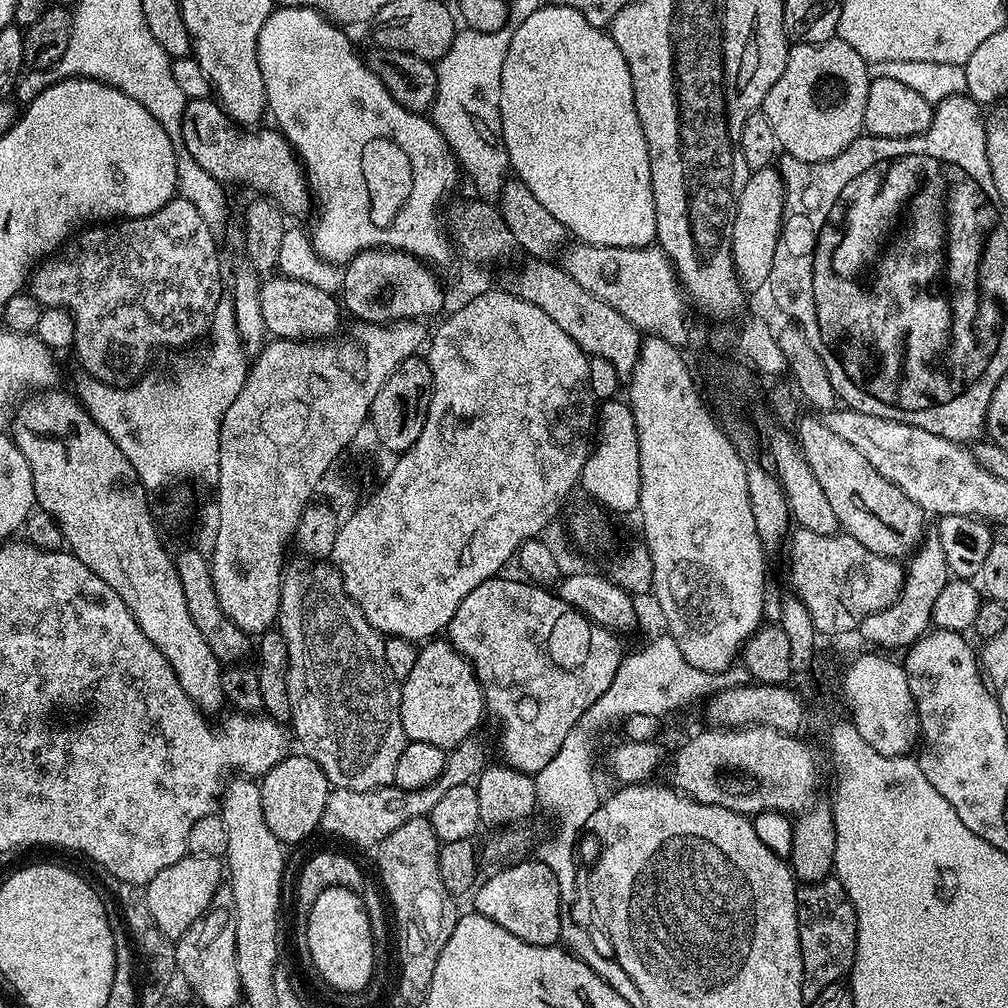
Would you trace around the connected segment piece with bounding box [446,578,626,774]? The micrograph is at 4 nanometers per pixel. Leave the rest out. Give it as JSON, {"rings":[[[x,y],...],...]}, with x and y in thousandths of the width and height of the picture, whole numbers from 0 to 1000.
{"rings":[[[489,573],[478,577],[478,581],[470,581],[470,585],[466,585],[462,593],[458,593],[458,601],[450,605],[450,613],[443,621],[442,634],[445,639],[450,640],[457,651],[468,658],[468,664],[472,666],[472,672],[480,686],[480,701],[483,709],[489,710],[496,717],[496,746],[500,749],[497,750],[499,757],[505,758],[507,762],[512,762],[518,767],[531,768],[538,764],[538,760],[542,760],[542,756],[546,756],[546,752],[550,752],[550,748],[554,748],[554,744],[558,744],[558,736],[562,736],[562,728],[569,724],[573,712],[577,712],[577,708],[581,708],[581,704],[585,704],[585,700],[589,700],[589,696],[593,696],[597,688],[601,688],[605,677],[609,677],[609,669],[613,661],[620,653],[621,643],[615,640],[616,632],[606,623],[590,619],[579,608],[563,602],[563,597],[551,586],[531,577],[521,577],[519,574],[516,574],[517,576],[496,574]]]}

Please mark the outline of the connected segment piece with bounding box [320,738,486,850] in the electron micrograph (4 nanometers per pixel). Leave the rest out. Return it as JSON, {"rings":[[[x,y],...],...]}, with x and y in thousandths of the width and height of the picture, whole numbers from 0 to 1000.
{"rings":[[[472,732],[459,734],[455,742],[447,743],[440,766],[425,782],[403,784],[386,780],[372,782],[366,786],[347,784],[346,782],[329,782],[323,792],[323,804],[319,804],[317,821],[337,833],[346,833],[349,837],[358,837],[366,843],[372,842],[384,829],[391,827],[399,815],[407,815],[416,810],[425,810],[437,795],[438,788],[450,780],[469,777],[482,761],[480,742]]]}

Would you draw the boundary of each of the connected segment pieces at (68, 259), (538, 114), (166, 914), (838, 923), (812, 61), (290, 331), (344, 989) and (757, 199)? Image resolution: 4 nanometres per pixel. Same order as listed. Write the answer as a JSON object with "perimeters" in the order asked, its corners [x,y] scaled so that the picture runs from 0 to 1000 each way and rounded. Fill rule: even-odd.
{"perimeters":[[[[172,196],[148,214],[120,216],[80,229],[33,269],[30,291],[44,306],[61,305],[70,310],[75,322],[73,346],[90,376],[123,383],[144,372],[147,356],[158,345],[179,345],[207,332],[210,313],[220,297],[214,234],[192,200]]],[[[548,2],[545,8],[544,5],[537,6],[534,11],[527,12],[512,25],[514,26],[508,32],[508,41],[498,67],[496,98],[498,133],[507,170],[534,196],[534,200],[538,200],[538,204],[542,204],[542,208],[546,208],[546,212],[550,212],[550,216],[558,220],[558,224],[563,226],[572,239],[614,246],[644,245],[651,238],[651,205],[645,177],[645,153],[641,137],[637,133],[637,121],[629,105],[629,85],[625,77],[625,65],[621,65],[621,58],[617,58],[617,50],[613,50],[613,46],[602,31],[589,27],[585,22],[581,22],[576,12],[558,6],[555,2]]],[[[188,847],[173,855],[173,859],[165,859],[165,863],[157,863],[157,867],[153,867],[153,871],[145,879],[145,894],[148,895],[149,906],[157,923],[167,929],[168,933],[176,934],[194,912],[205,905],[213,885],[219,878],[220,853],[217,849]]],[[[828,871],[791,880],[790,906],[798,959],[796,990],[805,994],[813,991],[815,982],[834,975],[844,965],[849,949],[849,908],[839,879]]],[[[826,38],[815,42],[814,44],[791,44],[787,43],[782,50],[782,61],[780,62],[780,69],[776,69],[776,77],[772,77],[772,81],[768,81],[768,85],[764,85],[764,89],[760,93],[756,109],[760,113],[760,117],[764,117],[764,122],[768,124],[768,133],[772,133],[772,141],[775,148],[779,152],[783,151],[790,159],[795,159],[795,164],[814,163],[823,157],[827,157],[831,153],[835,153],[835,149],[839,149],[839,145],[843,145],[857,131],[857,118],[859,117],[859,93],[861,92],[861,84],[863,82],[863,64],[860,60],[855,58],[855,54],[851,54],[851,50],[847,50],[847,46],[843,46],[838,40]]],[[[270,272],[258,283],[260,315],[263,326],[271,334],[282,337],[320,337],[334,332],[339,302],[332,293],[308,280],[296,279],[279,272]]],[[[342,881],[319,883],[319,887],[312,891],[312,899],[304,907],[304,913],[306,922],[302,925],[302,933],[314,966],[330,980],[330,985],[360,985],[371,972],[375,937],[369,924],[369,911],[357,886]]],[[[769,166],[757,167],[743,174],[730,205],[729,220],[726,222],[726,257],[729,260],[730,273],[744,288],[759,285],[762,281],[778,219],[780,179],[770,170]]]]}

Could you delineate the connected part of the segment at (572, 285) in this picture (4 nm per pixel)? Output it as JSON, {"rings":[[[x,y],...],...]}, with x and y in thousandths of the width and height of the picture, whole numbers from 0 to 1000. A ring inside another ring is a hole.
{"rings":[[[524,256],[521,259],[516,270],[508,274],[507,290],[542,308],[542,312],[546,312],[546,315],[550,315],[550,319],[554,319],[554,323],[558,323],[558,327],[562,327],[562,331],[565,331],[565,335],[569,335],[569,339],[573,339],[575,346],[584,354],[601,355],[616,375],[626,374],[635,358],[635,326],[613,312],[609,304],[597,300],[597,296],[589,296],[585,288],[577,288],[577,284],[573,284],[573,280],[569,280],[569,276],[565,276],[555,261],[544,256]]]}

